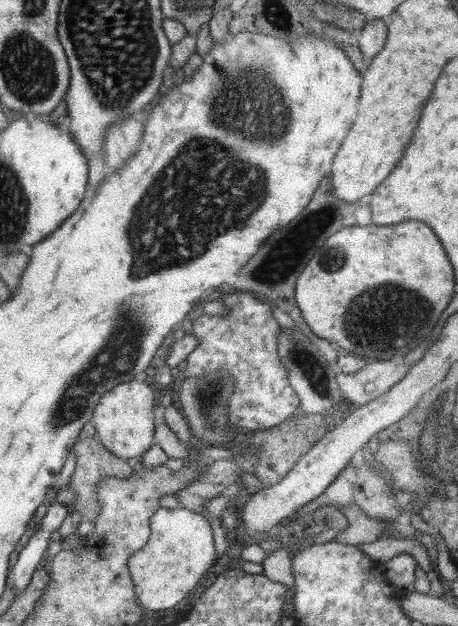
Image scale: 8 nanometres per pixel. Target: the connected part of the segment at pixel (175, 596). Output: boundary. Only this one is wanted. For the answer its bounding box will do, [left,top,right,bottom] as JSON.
[127,507,218,610]

